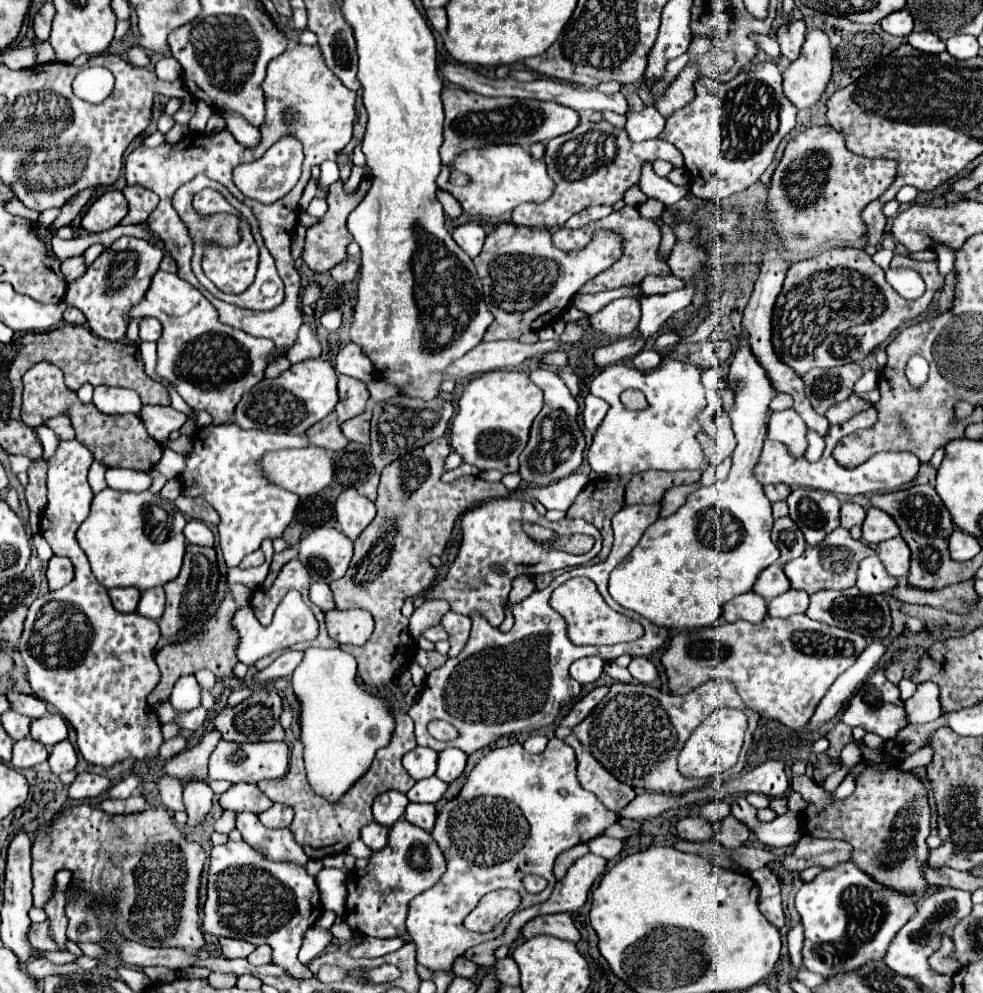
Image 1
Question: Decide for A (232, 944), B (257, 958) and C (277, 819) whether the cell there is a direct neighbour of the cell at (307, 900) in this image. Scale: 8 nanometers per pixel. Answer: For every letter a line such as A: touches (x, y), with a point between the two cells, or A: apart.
A: touches (238, 938)
B: touches (269, 947)
C: apart

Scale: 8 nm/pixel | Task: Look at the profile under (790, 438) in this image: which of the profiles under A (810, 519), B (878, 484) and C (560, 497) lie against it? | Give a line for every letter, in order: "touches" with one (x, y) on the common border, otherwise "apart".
A: apart
B: touches (786, 447)
C: apart

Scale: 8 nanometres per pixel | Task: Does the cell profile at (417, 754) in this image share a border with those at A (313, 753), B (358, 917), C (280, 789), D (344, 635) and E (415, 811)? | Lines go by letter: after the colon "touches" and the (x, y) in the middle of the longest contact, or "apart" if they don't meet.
A: apart
B: apart
C: touches (404, 767)
D: apart
E: apart

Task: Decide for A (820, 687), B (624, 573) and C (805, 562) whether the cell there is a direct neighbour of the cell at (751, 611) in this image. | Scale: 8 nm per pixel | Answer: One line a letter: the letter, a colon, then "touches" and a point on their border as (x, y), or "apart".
A: touches (744, 620)
B: touches (731, 599)
C: apart

